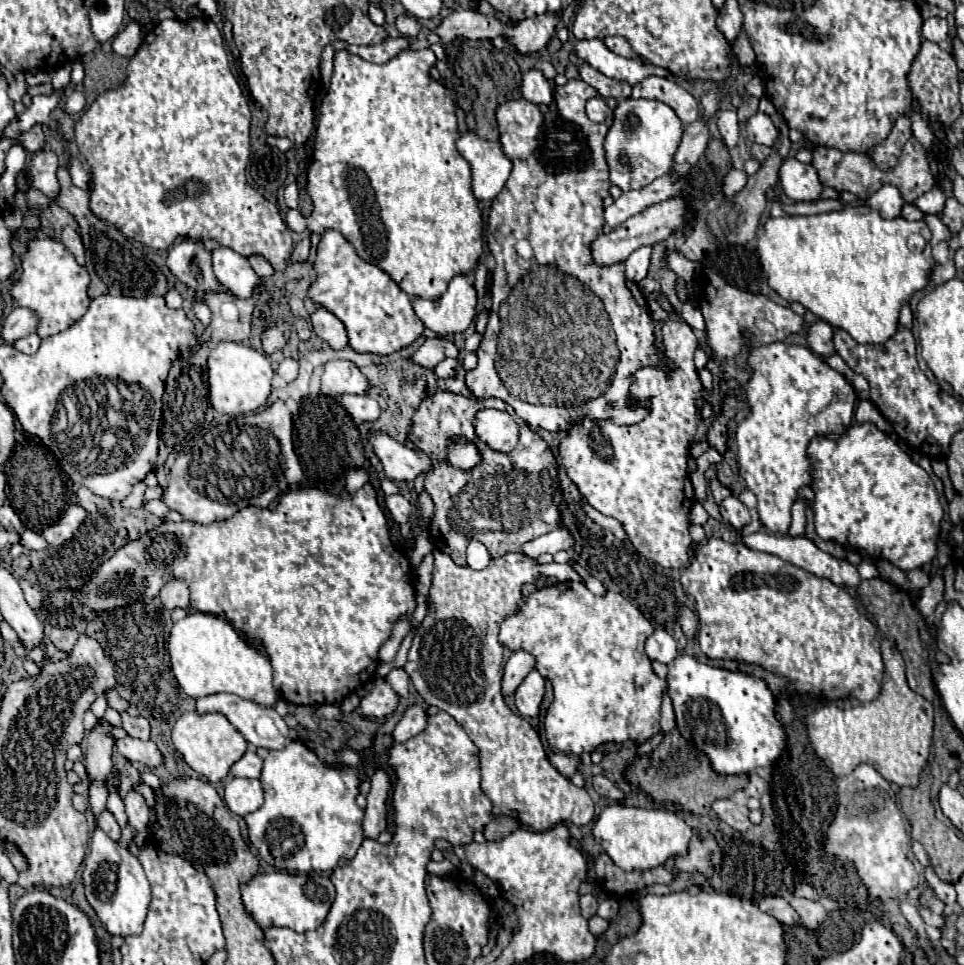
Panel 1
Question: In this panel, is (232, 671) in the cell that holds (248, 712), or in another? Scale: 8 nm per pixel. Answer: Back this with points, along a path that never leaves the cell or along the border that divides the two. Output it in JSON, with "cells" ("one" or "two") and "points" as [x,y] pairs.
{"cells":"two","points":[[194,699],[213,694],[229,693],[235,694],[235,696],[243,698],[243,700],[254,702],[259,706],[274,708]]}

